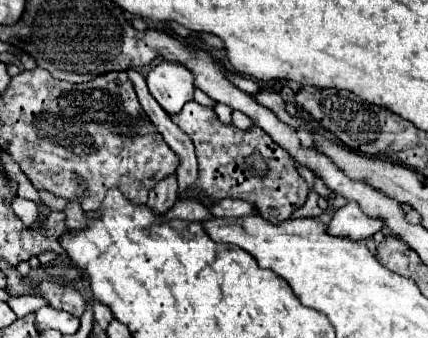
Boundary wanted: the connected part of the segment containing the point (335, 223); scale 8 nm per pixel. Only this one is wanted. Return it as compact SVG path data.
M349 201L347 205L339 207L331 219L331 223L327 225L327 233L329 235L337 235L337 237L351 237L355 241L359 239L369 239L373 237L377 231L383 229L383 221L381 219L373 219L367 217L359 205L355 201Z

